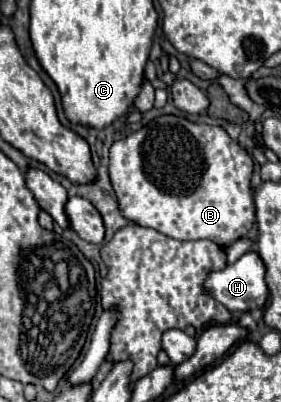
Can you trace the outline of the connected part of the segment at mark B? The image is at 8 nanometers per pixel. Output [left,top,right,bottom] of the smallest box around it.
[110,116,254,248]

